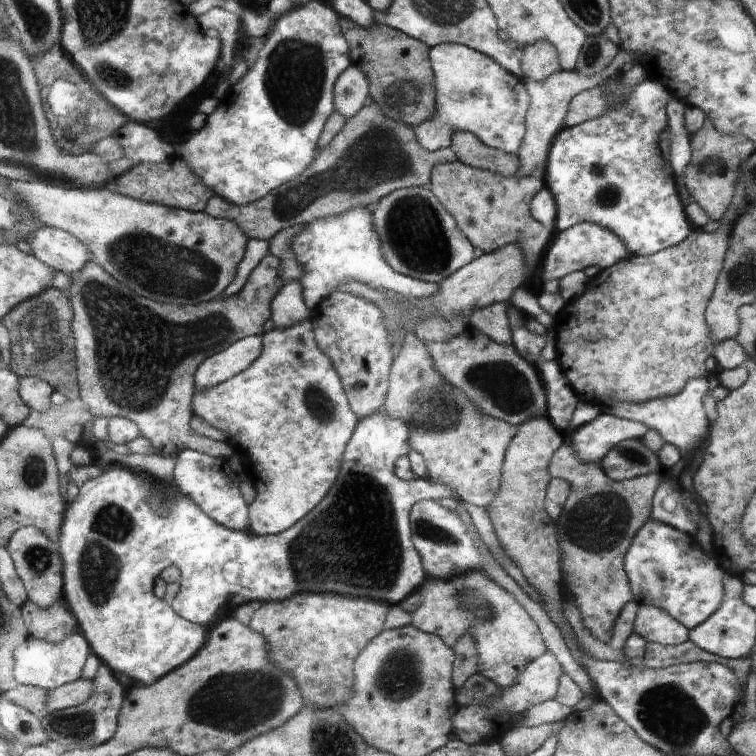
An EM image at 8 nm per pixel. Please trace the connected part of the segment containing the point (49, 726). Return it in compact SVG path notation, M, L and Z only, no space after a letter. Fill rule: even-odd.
M108 664L101 665L95 676L98 682L98 696L90 698L88 702L78 707L72 707L60 712L51 712L43 718L44 728L48 730L50 738L61 744L67 751L77 749L91 749L109 743L118 734L122 708L128 699L125 685L114 678L114 672Z

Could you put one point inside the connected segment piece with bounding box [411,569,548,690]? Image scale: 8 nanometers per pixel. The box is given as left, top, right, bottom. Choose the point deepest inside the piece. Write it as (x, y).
(507, 640)

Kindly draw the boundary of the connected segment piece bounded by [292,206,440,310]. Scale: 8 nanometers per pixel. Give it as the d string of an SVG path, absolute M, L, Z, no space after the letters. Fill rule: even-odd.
M368 206L352 208L346 214L338 214L331 218L318 218L309 224L302 224L302 230L294 236L292 248L298 264L302 266L304 275L297 281L304 290L306 305L311 310L321 305L333 292L349 283L350 280L370 286L375 290L390 290L399 297L409 300L430 298L438 292L440 283L432 284L397 272L386 261L381 245L381 238L373 224L373 216Z

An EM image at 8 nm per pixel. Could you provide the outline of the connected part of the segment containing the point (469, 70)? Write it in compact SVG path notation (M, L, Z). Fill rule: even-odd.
M457 43L440 44L429 50L434 74L434 114L416 128L417 141L430 152L451 147L456 132L474 134L484 146L518 154L528 134L529 92L522 78L506 72L492 57Z

